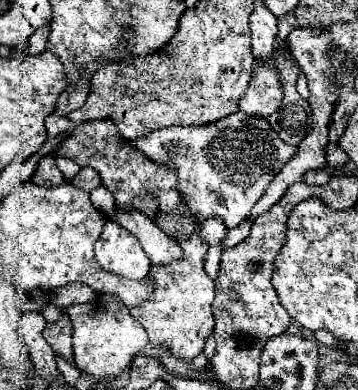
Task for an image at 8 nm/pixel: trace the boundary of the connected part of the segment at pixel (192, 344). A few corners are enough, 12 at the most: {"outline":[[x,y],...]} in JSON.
{"outline":[[207,249],[151,267],[157,289],[131,315],[155,347],[191,361],[213,333]]}

